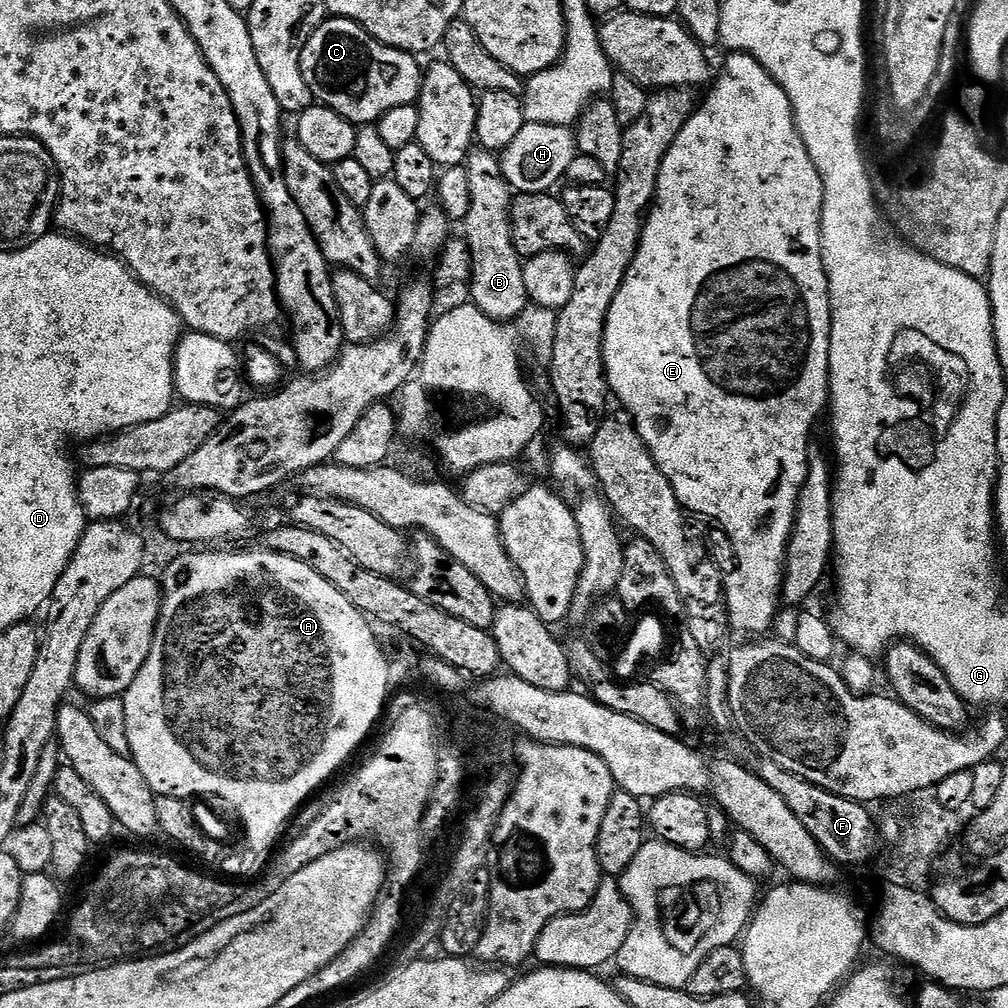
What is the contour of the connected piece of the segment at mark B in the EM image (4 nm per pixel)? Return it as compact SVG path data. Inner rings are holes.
M483 150L469 151L463 166L466 170L466 179L470 181L470 211L466 213L466 218L462 222L462 228L464 228L462 239L468 245L468 257L472 259L470 273L472 296L470 296L470 300L478 310L482 310L482 314L486 314L486 318L512 322L516 317L521 316L530 304L524 277L524 260L516 252L512 238L512 198L514 193L502 174L500 156L497 153Z

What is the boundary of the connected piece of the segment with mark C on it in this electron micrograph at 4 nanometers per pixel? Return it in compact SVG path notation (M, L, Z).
M341 16L335 18L326 18L316 27L314 34L310 34L310 38L306 42L306 46L302 50L302 78L306 78L306 86L310 86L310 94L313 101L323 104L324 107L334 110L338 114L342 114L342 118L346 118L354 125L375 124L377 120L382 118L382 114L386 114L386 110L392 110L394 106L406 106L407 104L416 104L420 98L420 82L422 79L422 64L419 64L417 57L410 52L403 52L397 48L388 48L382 42L375 40L366 29L358 26L352 20L347 20Z

